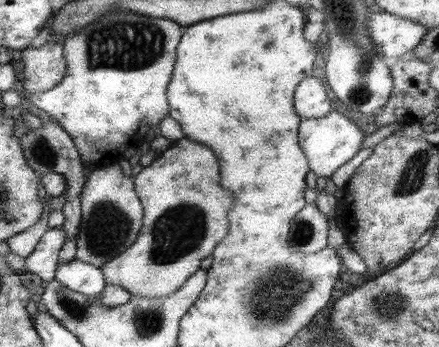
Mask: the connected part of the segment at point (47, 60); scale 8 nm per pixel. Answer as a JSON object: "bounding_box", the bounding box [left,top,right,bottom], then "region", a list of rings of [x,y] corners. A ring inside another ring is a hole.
{"bounding_box":[22,40,67,96],"region":[[[53,40],[39,48],[27,47],[22,50],[23,90],[25,96],[32,96],[56,87],[66,73],[67,63],[64,46]]]}

